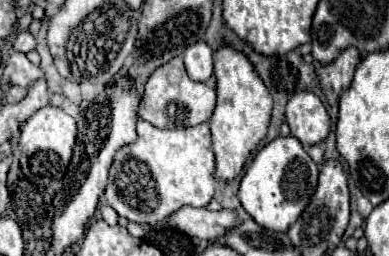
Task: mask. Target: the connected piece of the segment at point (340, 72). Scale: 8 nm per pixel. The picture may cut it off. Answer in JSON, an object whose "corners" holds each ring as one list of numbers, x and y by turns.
{"corners":[[347,48,339,54,339,58,329,66,317,66,321,76,321,88,331,106,337,106,337,98,341,90,347,90,353,80,353,70,359,62,359,52,355,48]]}

